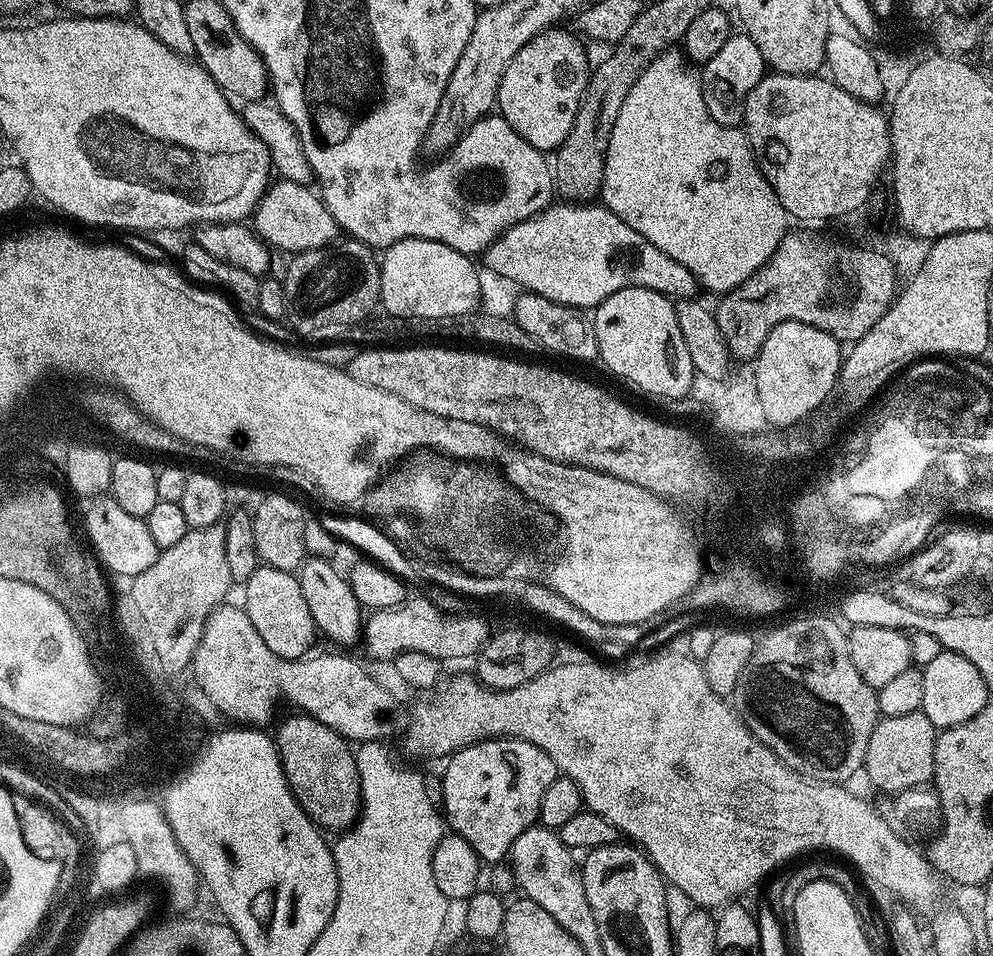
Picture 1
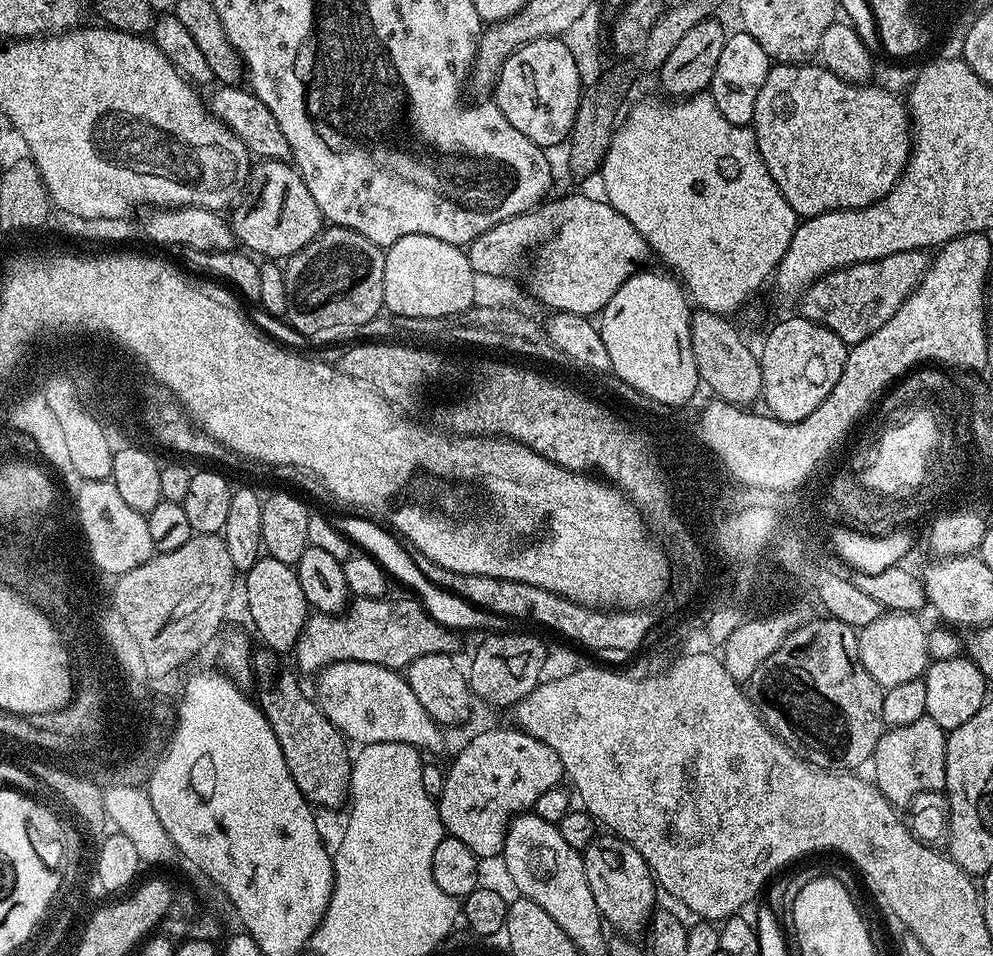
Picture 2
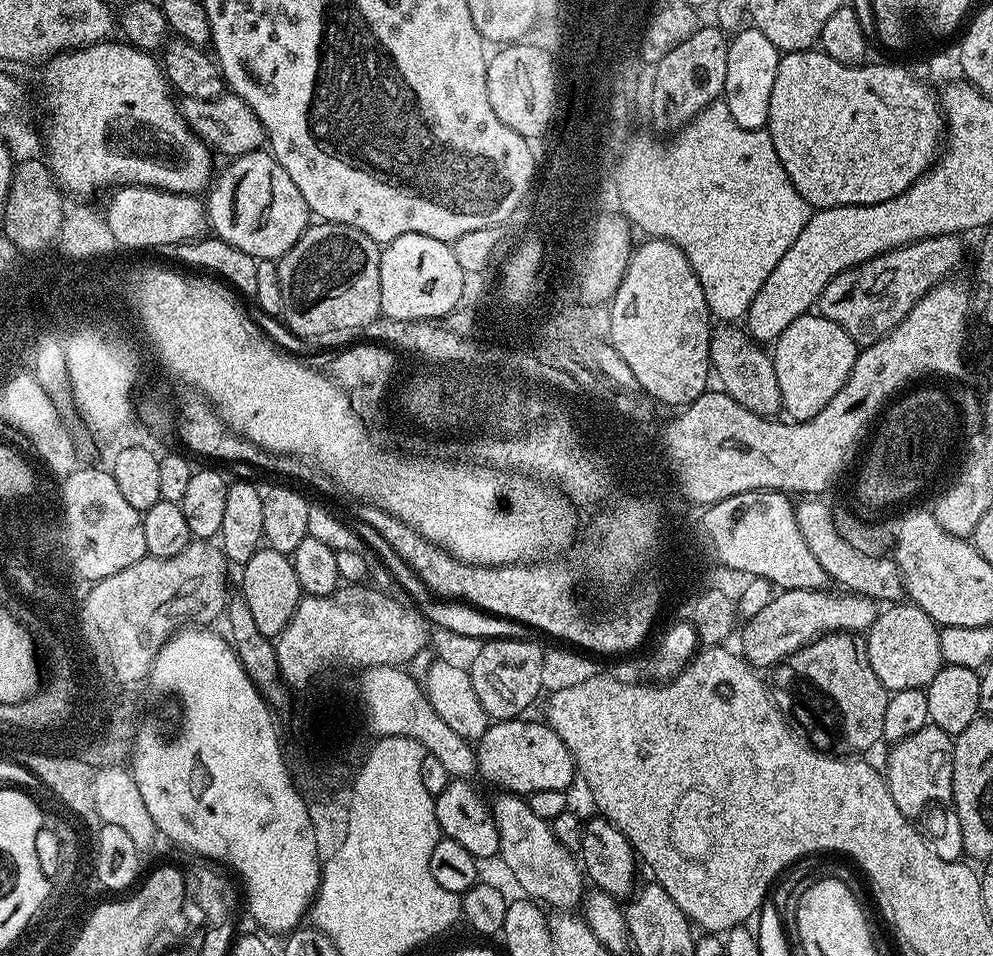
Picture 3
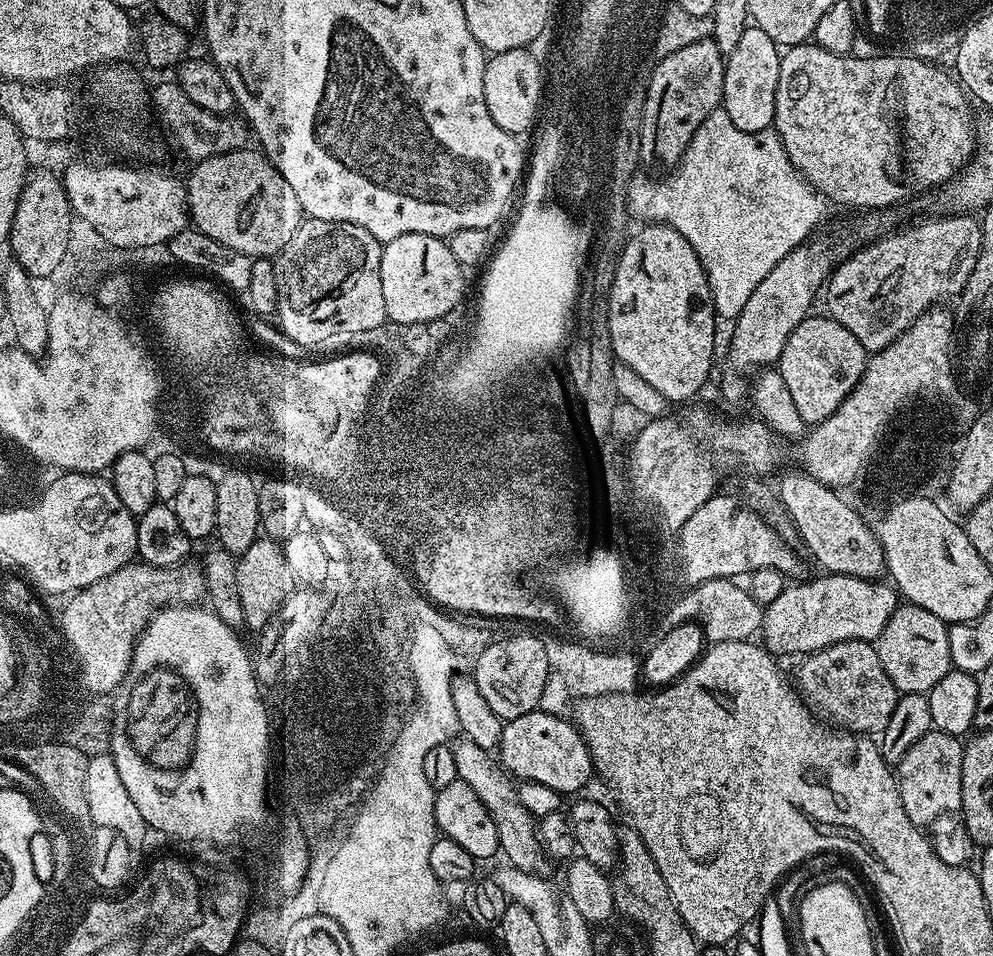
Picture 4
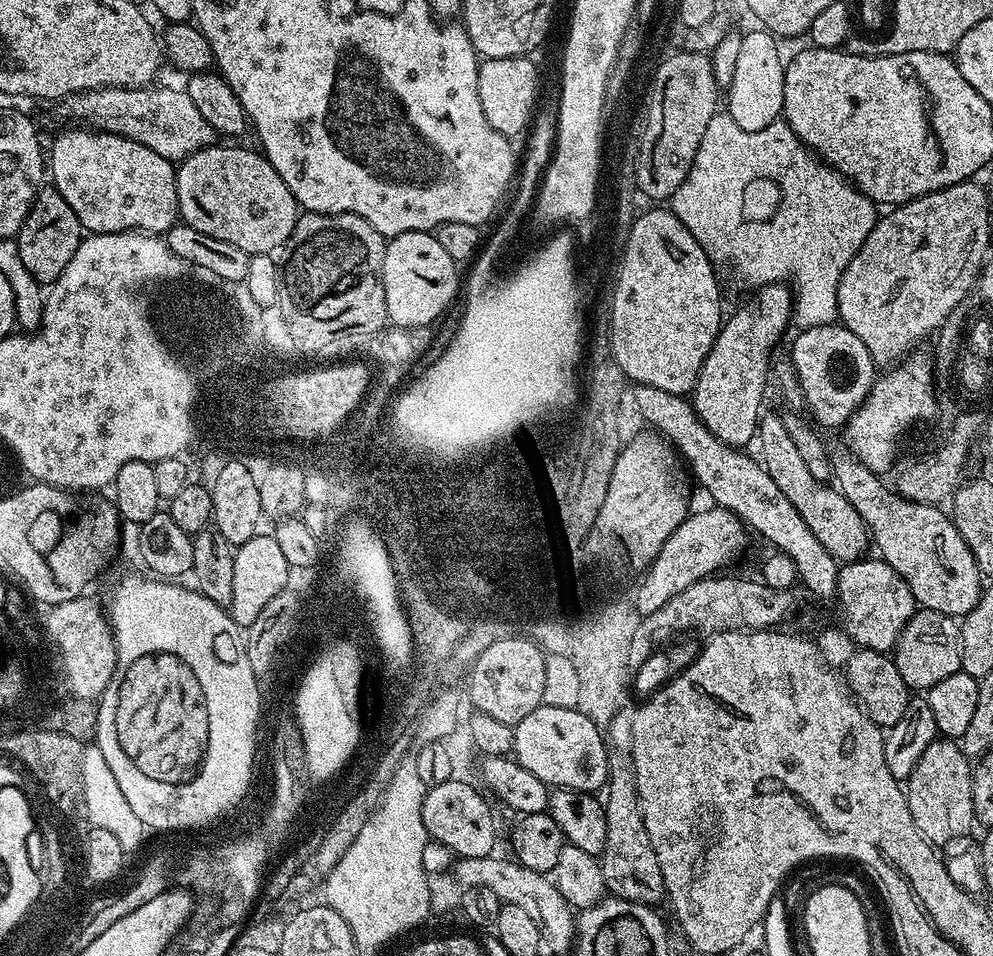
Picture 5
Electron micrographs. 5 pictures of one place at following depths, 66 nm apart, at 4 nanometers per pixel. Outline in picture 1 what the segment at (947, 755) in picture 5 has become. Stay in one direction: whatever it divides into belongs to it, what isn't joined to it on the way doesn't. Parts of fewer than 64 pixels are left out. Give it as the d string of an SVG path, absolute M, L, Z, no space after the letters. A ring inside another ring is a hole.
M921 710L910 714L880 718L866 747L863 771L868 772L872 784L888 794L897 794L911 788L923 788L934 774L934 750L938 729Z

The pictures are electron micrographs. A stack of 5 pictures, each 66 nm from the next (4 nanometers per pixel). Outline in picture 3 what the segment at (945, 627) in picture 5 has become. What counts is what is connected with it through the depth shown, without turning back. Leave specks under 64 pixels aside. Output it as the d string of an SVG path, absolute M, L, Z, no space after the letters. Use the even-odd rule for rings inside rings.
M896 602L879 613L866 633L868 661L878 681L889 693L911 688L927 689L928 683L945 667L940 645L940 628L916 604Z

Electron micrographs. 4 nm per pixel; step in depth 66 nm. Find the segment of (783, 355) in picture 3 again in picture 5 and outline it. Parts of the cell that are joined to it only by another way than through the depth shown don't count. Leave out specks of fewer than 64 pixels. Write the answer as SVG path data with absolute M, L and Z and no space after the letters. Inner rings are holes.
M839 322L805 328L797 333L790 363L800 383L803 403L808 403L813 416L811 419L817 425L843 429L876 383L878 365L872 360L862 338Z

